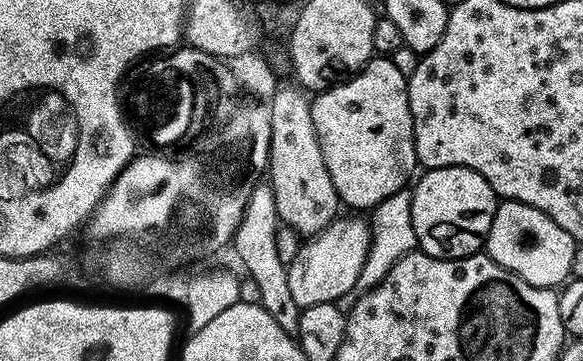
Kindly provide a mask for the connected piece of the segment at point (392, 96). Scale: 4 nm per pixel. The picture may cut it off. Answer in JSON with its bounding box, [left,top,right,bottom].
[311,58,416,210]

